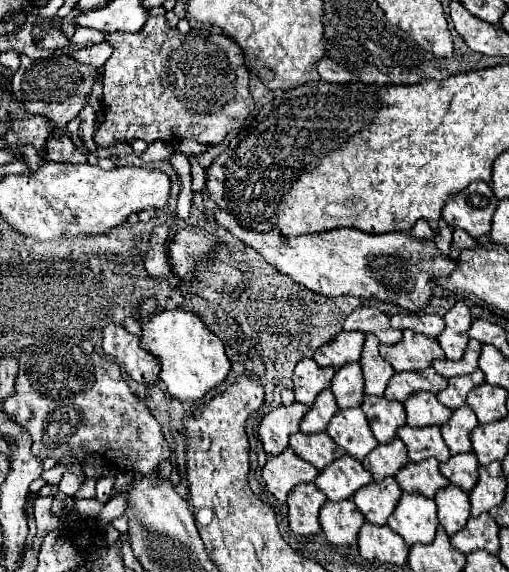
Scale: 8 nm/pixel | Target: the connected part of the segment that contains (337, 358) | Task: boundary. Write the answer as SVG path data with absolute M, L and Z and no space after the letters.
M342 331L330 343L318 347L318 351L314 353L314 361L320 367L334 367L334 369L340 369L346 363L360 361L364 339L366 335L360 331L352 331L352 333Z

